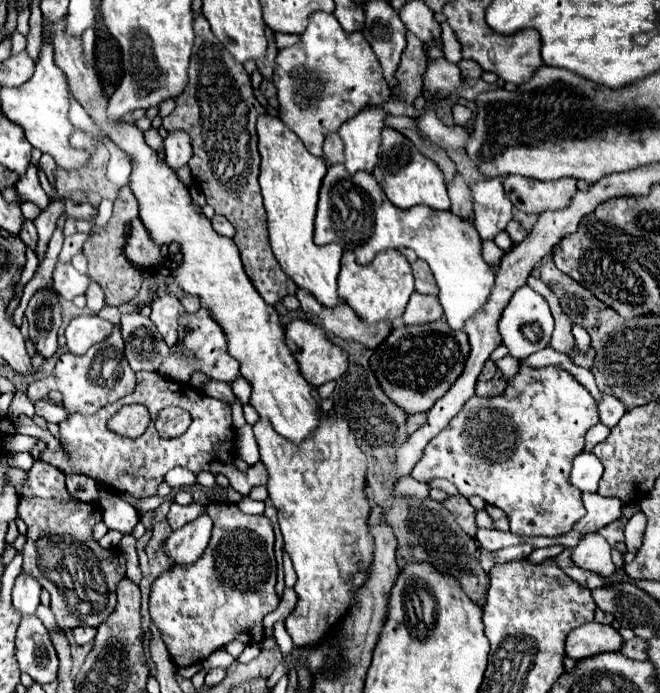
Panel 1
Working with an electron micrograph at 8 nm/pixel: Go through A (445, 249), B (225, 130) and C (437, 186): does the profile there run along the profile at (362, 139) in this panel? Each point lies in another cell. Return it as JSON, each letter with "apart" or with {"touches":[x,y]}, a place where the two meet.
{"A":{"touches":[356,172]},"B":"apart","C":{"touches":[378,149]}}

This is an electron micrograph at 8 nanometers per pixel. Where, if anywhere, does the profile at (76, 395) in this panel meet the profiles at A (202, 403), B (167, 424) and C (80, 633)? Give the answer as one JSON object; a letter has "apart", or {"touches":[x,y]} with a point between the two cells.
{"A":{"touches":[108,403]},"B":"apart","C":"apart"}

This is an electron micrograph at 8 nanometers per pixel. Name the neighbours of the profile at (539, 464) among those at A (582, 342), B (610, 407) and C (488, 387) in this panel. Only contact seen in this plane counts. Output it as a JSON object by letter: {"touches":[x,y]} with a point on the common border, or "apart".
{"A":"apart","B":{"touches":[598,412]},"C":{"touches":[491,397]}}

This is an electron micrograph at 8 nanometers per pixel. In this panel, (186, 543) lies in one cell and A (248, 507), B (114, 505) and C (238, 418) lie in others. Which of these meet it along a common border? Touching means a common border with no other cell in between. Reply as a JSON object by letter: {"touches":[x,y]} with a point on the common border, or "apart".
{"A":"apart","B":"apart","C":"apart"}

